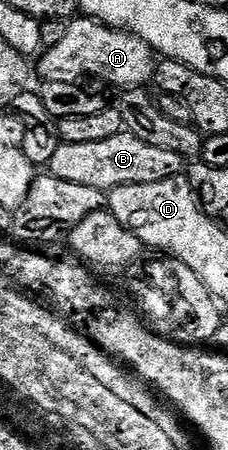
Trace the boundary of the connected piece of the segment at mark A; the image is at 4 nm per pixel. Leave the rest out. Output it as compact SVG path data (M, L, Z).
M76 17L67 23L65 38L58 45L46 48L37 62L37 75L43 81L77 83L91 78L112 83L115 89L126 89L147 87L154 80L157 56L148 43L133 33L106 27L95 19Z

